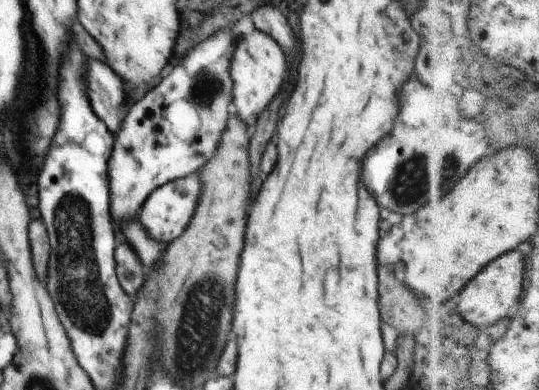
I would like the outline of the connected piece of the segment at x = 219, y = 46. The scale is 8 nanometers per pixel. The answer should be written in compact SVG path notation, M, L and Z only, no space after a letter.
M231 30L215 33L209 41L197 45L163 81L151 89L141 101L133 103L123 127L119 131L119 139L115 135L113 153L109 159L109 193L111 193L111 219L115 225L117 241L125 241L121 233L121 221L137 218L140 207L145 203L150 193L158 187L181 179L201 169L215 153L219 145L223 129L229 117L229 101L231 101L231 76L229 75L229 61L234 45L239 37L233 36Z

